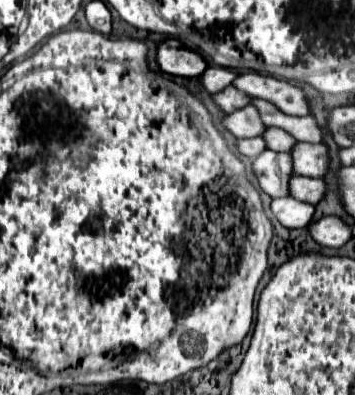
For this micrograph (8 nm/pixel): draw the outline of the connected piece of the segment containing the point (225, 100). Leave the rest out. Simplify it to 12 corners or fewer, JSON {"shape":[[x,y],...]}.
{"shape":[[237,87],[215,93],[215,103],[225,111],[245,107],[253,97]]}

